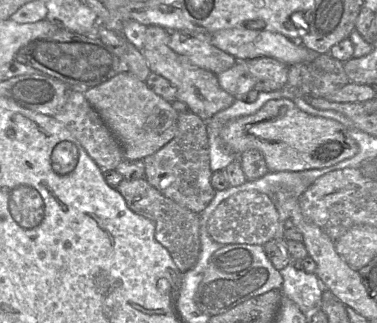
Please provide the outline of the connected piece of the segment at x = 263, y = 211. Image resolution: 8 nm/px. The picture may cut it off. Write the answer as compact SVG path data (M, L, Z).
M242 191L222 201L210 216L207 231L214 242L264 245L275 237L279 215L272 199L256 191Z

